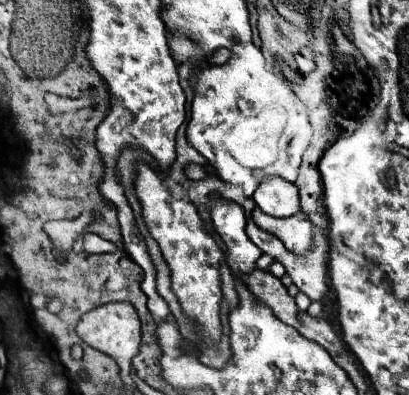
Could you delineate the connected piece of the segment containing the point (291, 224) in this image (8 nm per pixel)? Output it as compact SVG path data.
M258 206L252 212L254 222L262 230L270 230L274 236L278 236L284 246L296 254L306 254L312 246L312 222L304 212L298 212L290 218L274 218L270 214L264 214Z

